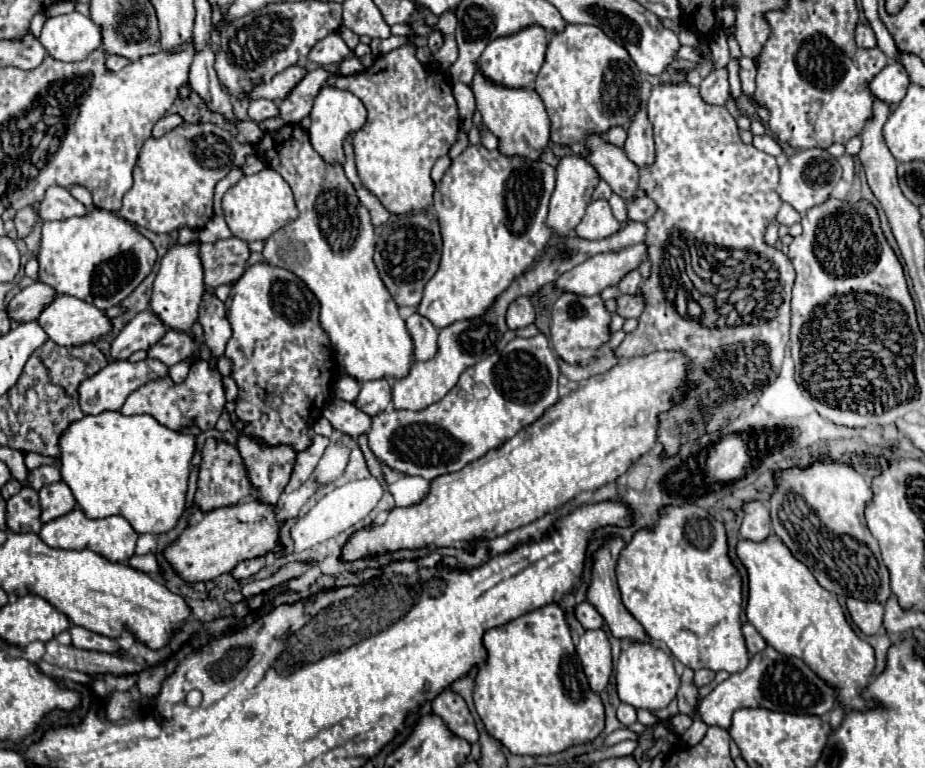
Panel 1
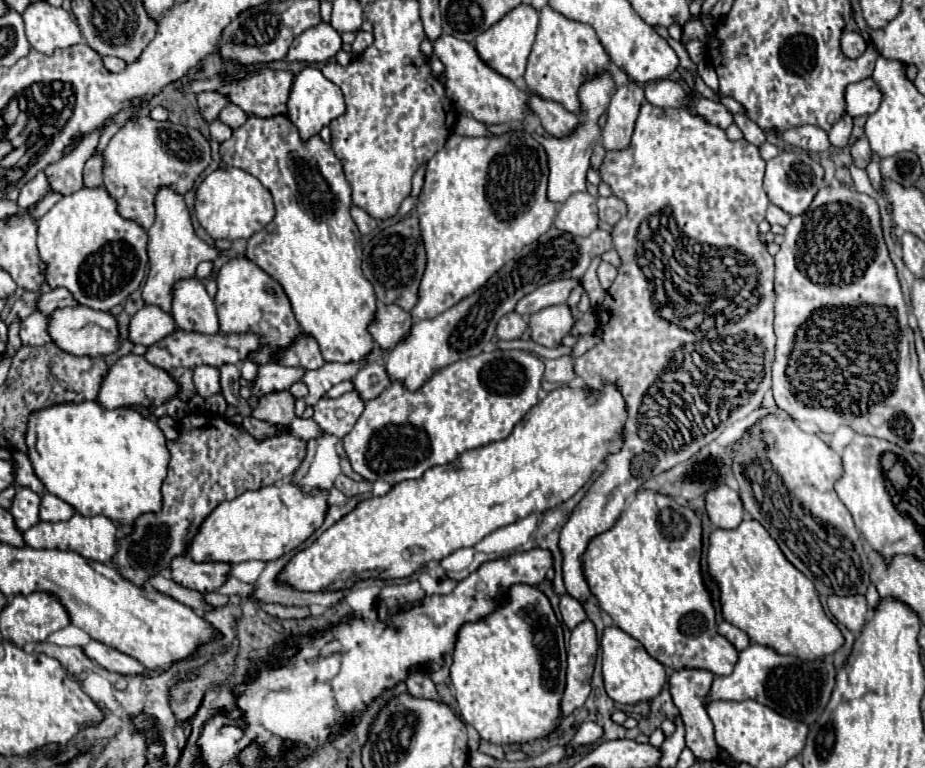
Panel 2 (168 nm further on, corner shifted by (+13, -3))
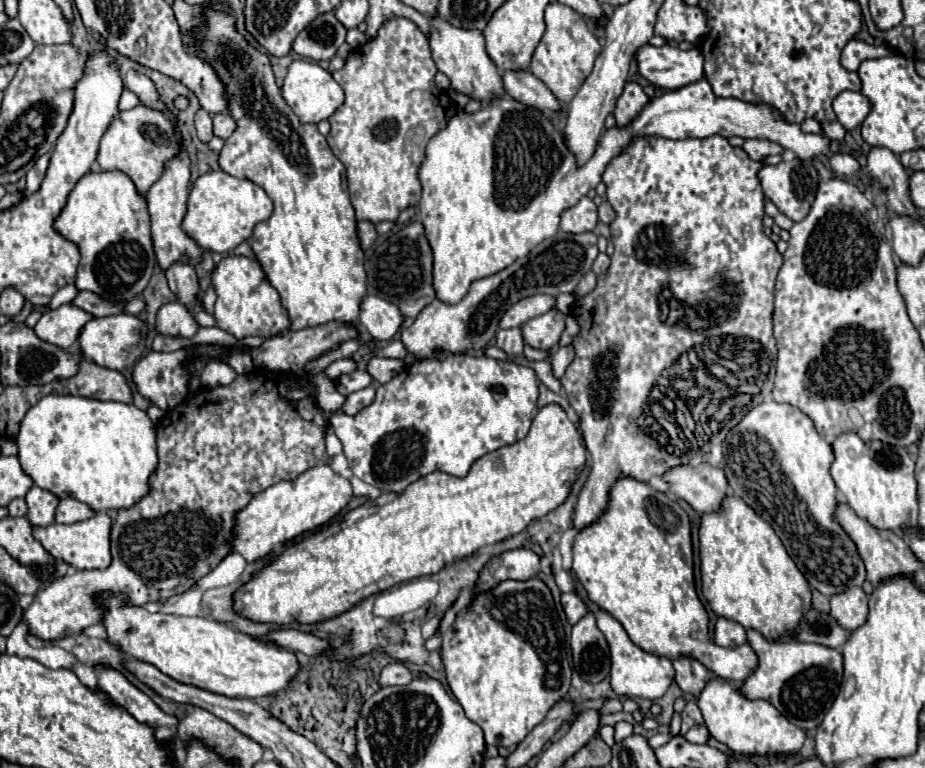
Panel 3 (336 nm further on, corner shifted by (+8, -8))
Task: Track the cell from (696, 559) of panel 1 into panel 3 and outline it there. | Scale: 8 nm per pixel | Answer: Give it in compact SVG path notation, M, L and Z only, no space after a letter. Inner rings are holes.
M620 478L610 494L610 506L590 528L584 528L574 538L574 574L586 588L592 602L612 614L628 632L630 640L644 652L676 660L680 656L702 662L714 676L740 684L754 668L754 650L750 644L722 648L710 640L708 614L694 586L694 556L690 518L678 502L652 490L648 484L634 478Z

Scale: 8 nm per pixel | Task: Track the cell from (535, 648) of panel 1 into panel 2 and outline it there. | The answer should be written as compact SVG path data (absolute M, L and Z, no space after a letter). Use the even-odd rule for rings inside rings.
M517 583L509 587L507 599L487 617L465 623L457 631L451 663L451 685L465 723L473 725L481 739L507 745L529 743L541 735L547 735L559 719L559 701L565 689L567 655L563 643L563 629L553 613L549 599L533 585Z

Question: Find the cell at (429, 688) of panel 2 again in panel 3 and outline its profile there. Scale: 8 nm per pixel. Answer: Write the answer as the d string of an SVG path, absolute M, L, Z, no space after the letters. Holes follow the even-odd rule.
M392 662L388 664L384 670L382 670L382 676L380 676L380 684L386 686L386 684L392 684L392 686L406 686L414 680L414 674L404 666L404 664L398 664L398 662Z

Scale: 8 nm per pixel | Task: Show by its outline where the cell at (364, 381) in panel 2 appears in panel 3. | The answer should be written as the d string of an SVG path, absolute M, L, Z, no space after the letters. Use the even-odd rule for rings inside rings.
M372 358L366 366L368 374L376 384L388 384L398 372L404 368L402 360L392 360L392 358Z

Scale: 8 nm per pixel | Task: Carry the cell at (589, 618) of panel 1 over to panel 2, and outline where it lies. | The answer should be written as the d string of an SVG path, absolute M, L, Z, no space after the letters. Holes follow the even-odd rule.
M561 595L561 603L559 603L559 611L561 611L561 617L563 617L563 621L565 621L565 625L569 627L569 629L573 629L573 627L577 627L581 621L585 621L585 609L583 609L583 605L581 605L581 601L577 601L575 597L571 597L571 595Z

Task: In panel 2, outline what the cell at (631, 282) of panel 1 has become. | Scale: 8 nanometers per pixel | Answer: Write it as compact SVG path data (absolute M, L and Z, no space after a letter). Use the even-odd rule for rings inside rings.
M601 261L601 265L597 267L597 277L599 277L599 283L601 283L603 289L609 289L611 287L615 275L617 275L617 269L611 263Z

